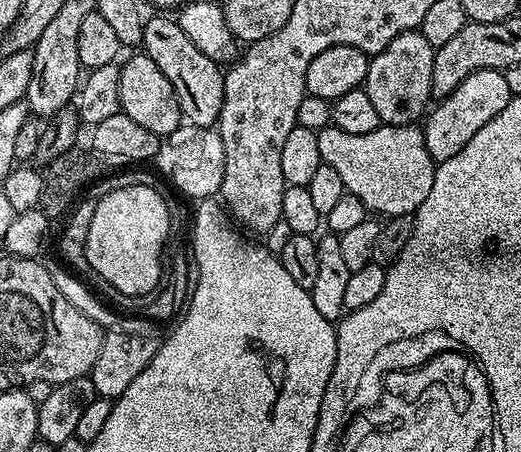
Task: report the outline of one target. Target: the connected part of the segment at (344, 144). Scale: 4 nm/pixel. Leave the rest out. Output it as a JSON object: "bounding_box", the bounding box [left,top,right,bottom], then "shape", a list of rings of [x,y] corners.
{"bounding_box":[317,124,435,218],"shape":[[[382,124],[371,130],[371,134],[347,134],[347,130],[328,126],[318,131],[317,137],[322,164],[339,173],[345,191],[355,194],[355,198],[363,202],[366,213],[378,212],[381,218],[408,216],[416,212],[431,191],[431,182],[435,182],[435,162],[431,154],[427,154],[424,131],[413,124]]]}

